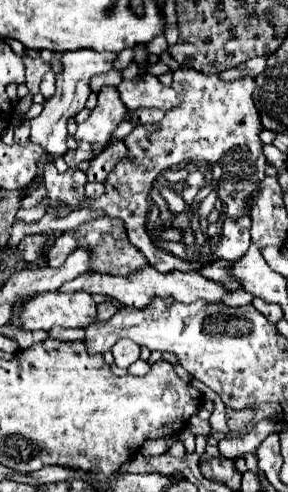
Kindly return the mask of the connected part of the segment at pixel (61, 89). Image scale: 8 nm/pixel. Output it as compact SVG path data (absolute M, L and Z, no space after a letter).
M88 49L65 52L62 56L64 70L60 74L56 74L56 92L54 92L54 96L44 102L42 114L30 120L30 128L32 128L30 140L44 146L48 154L64 156L64 152L68 150L68 146L66 146L66 136L68 136L66 120L70 116L76 116L84 108L84 104L88 100L88 94L90 94L90 86L88 86L90 78L94 74L102 74L102 72L112 70L114 58L117 58L117 54L98 53Z

